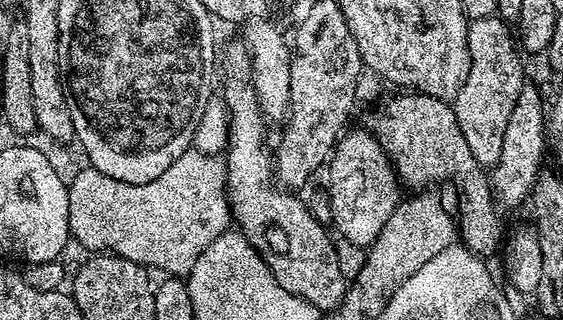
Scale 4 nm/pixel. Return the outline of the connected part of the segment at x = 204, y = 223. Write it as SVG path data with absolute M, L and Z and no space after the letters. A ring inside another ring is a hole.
M195 148L184 155L182 164L166 168L166 172L158 176L158 180L150 180L146 184L126 184L97 170L85 168L78 171L68 182L68 228L71 237L75 241L77 238L88 252L111 252L137 262L140 266L157 266L158 269L165 270L164 274L168 276L177 272L187 276L200 253L231 227L227 182L227 161L219 155L203 154Z

